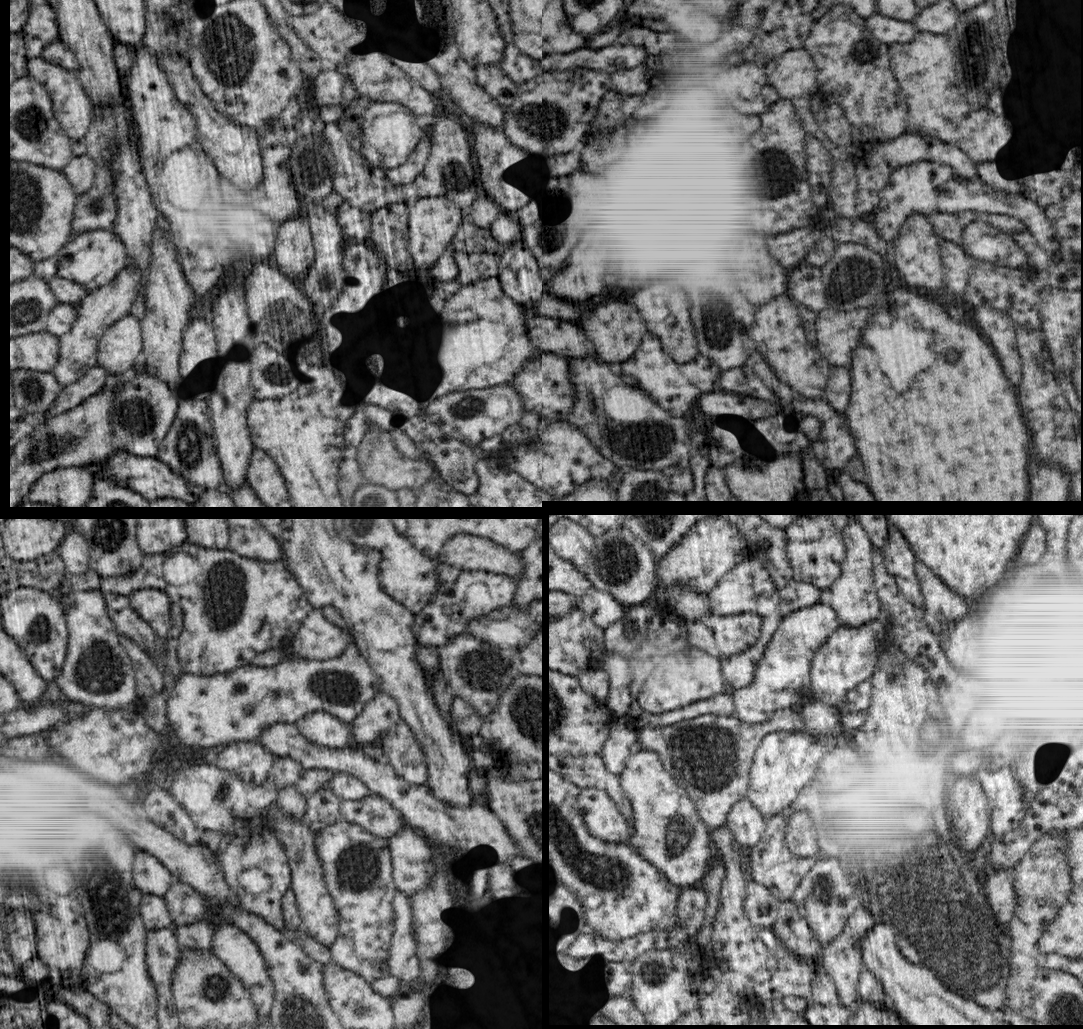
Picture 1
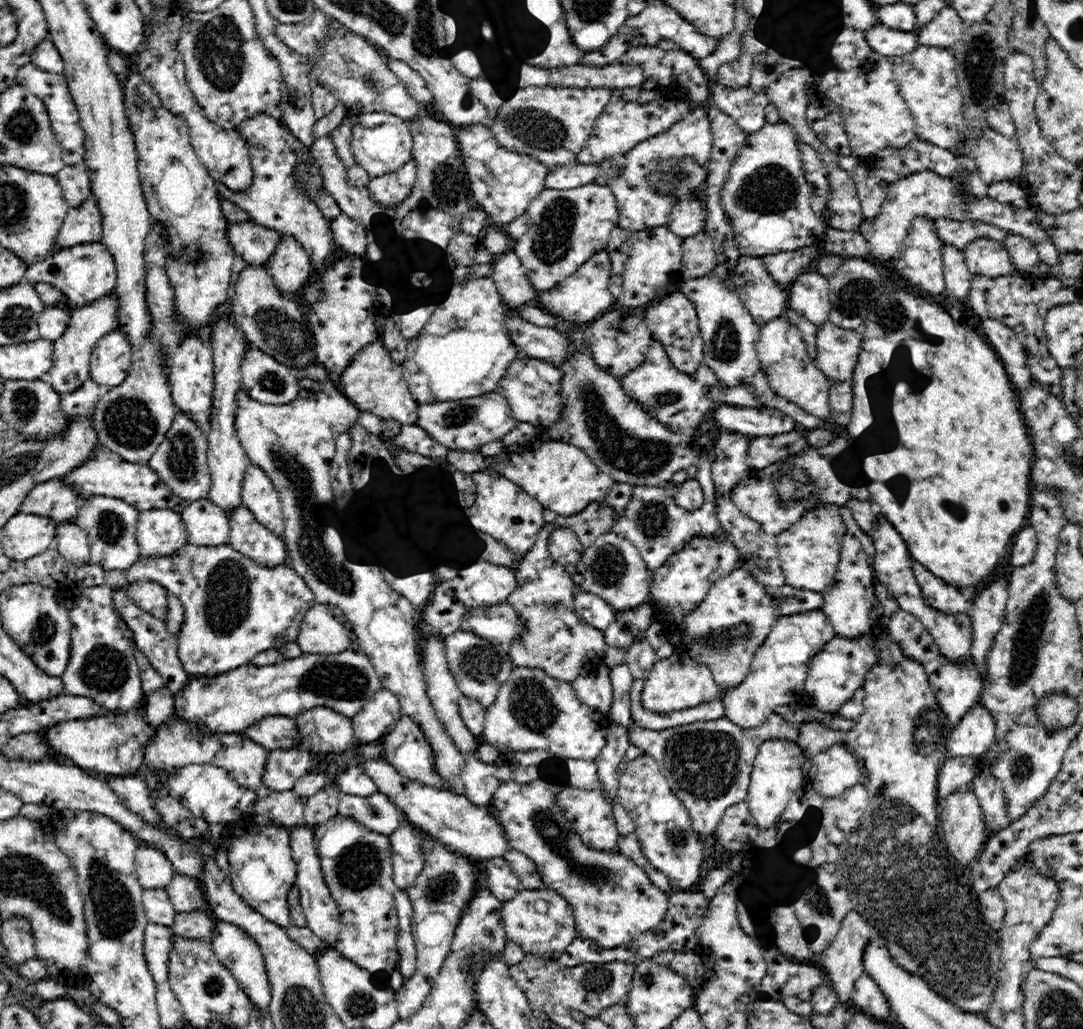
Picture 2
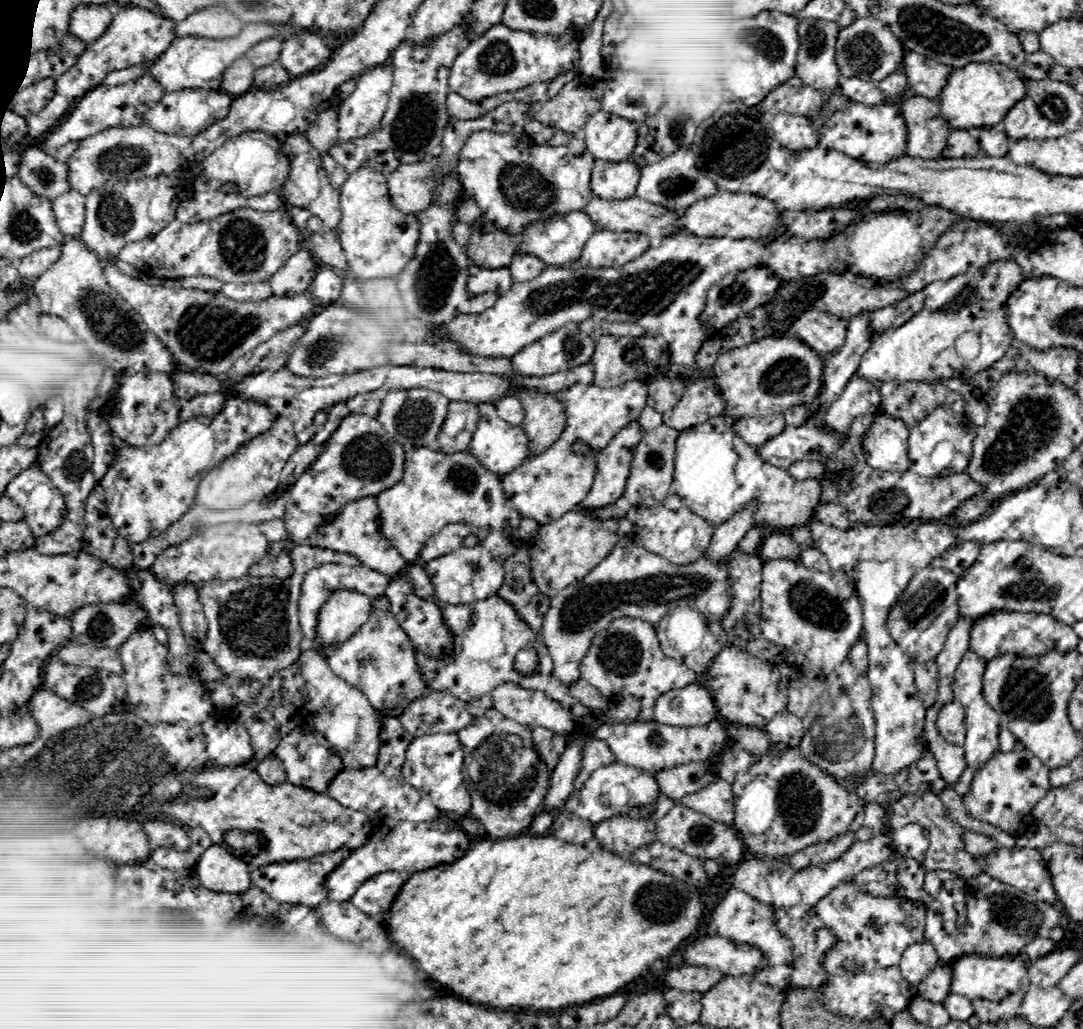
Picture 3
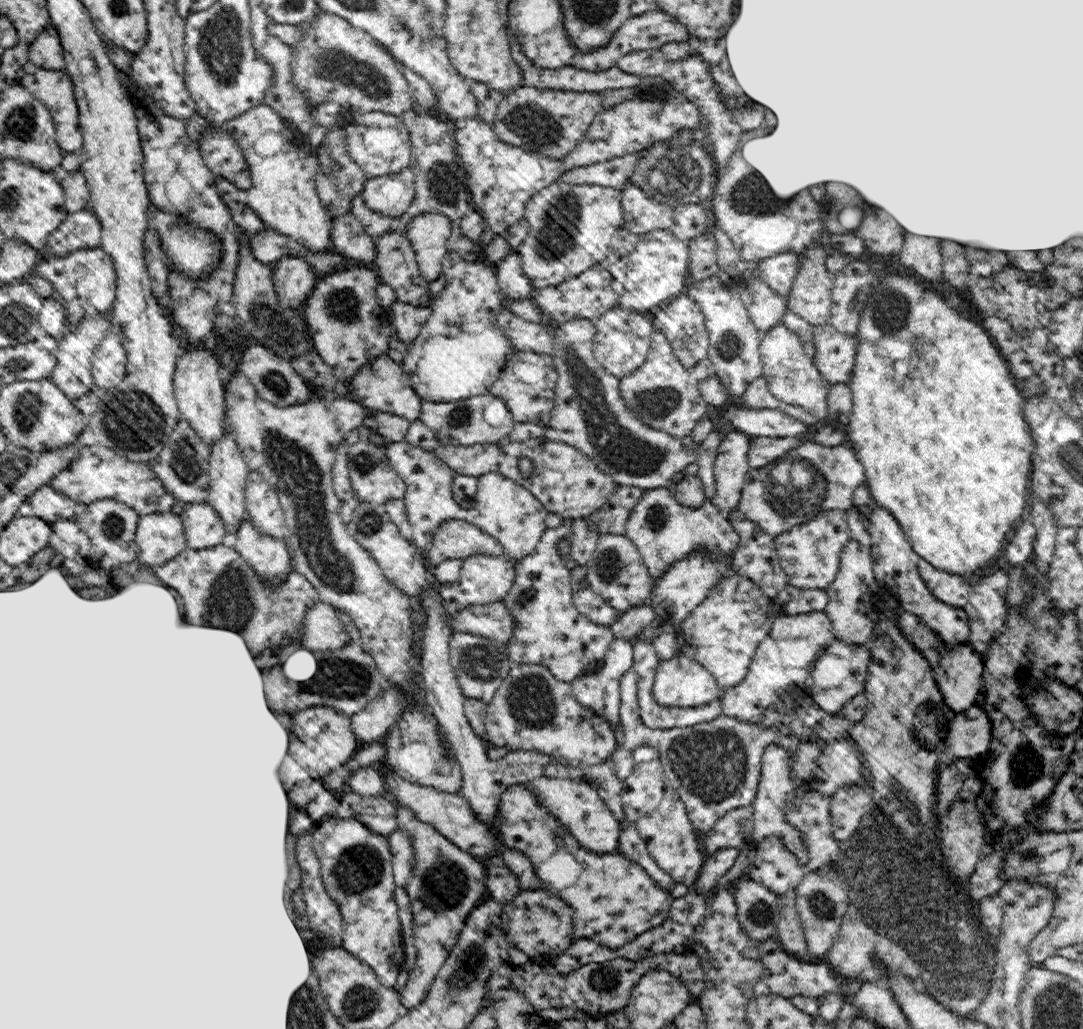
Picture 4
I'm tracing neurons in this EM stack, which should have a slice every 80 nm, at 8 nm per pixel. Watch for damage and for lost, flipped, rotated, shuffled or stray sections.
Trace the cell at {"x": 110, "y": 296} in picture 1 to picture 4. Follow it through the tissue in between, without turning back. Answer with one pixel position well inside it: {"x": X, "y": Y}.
{"x": 73, "y": 375}

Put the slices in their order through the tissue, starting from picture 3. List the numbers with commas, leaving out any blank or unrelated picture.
3, 4, 2, 1

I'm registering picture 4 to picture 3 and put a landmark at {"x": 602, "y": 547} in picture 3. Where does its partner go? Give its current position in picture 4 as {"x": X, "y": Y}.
{"x": 558, "y": 448}

